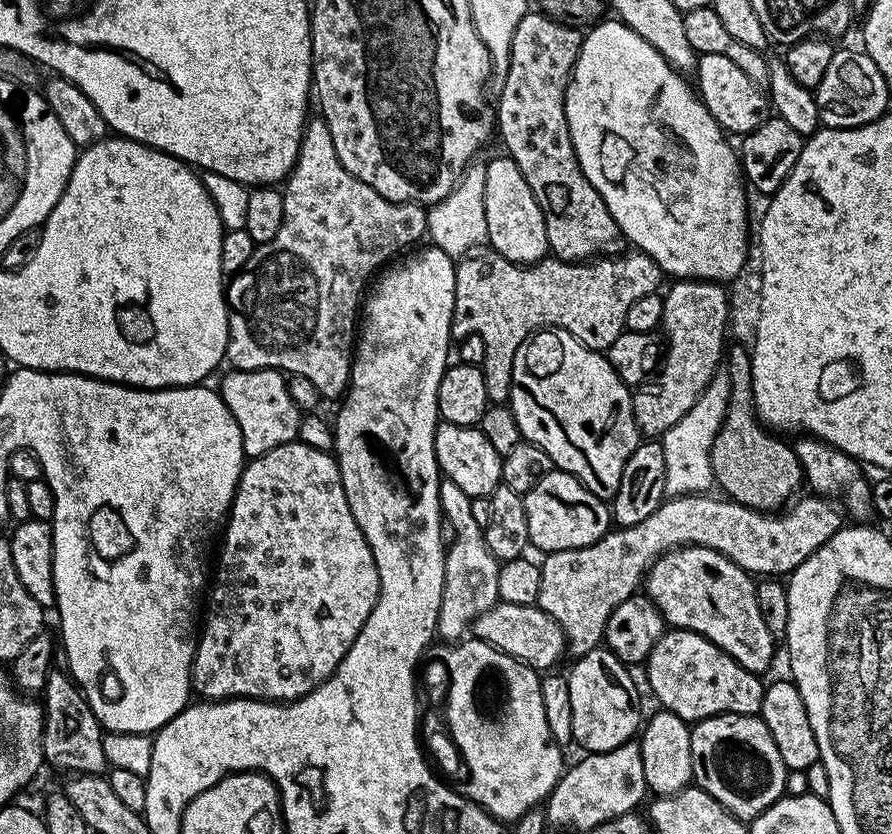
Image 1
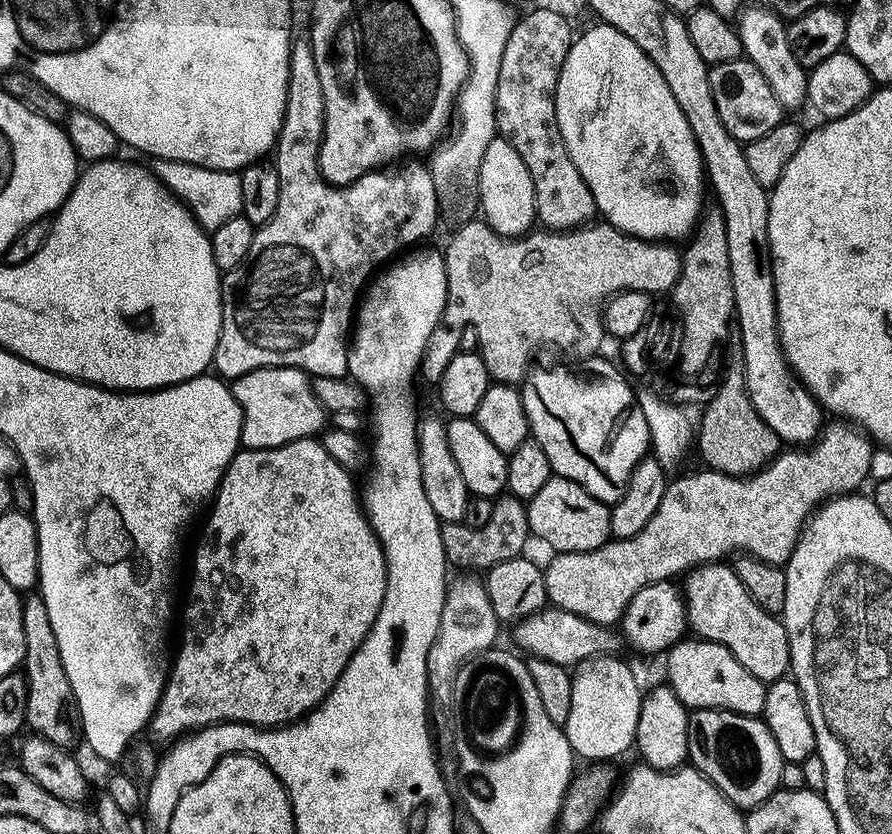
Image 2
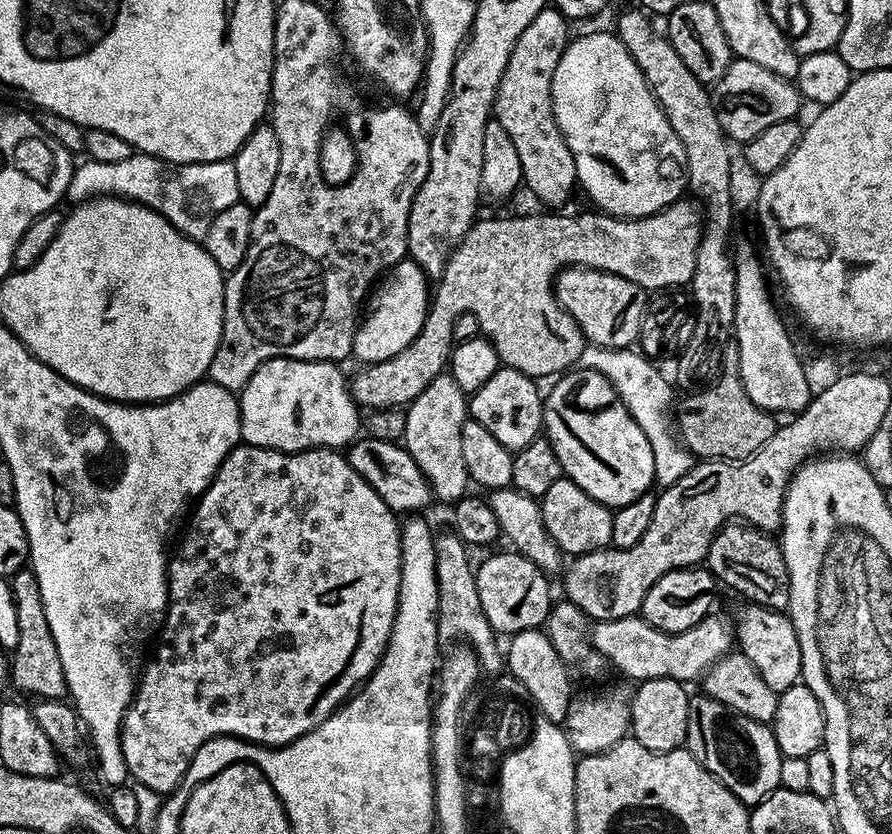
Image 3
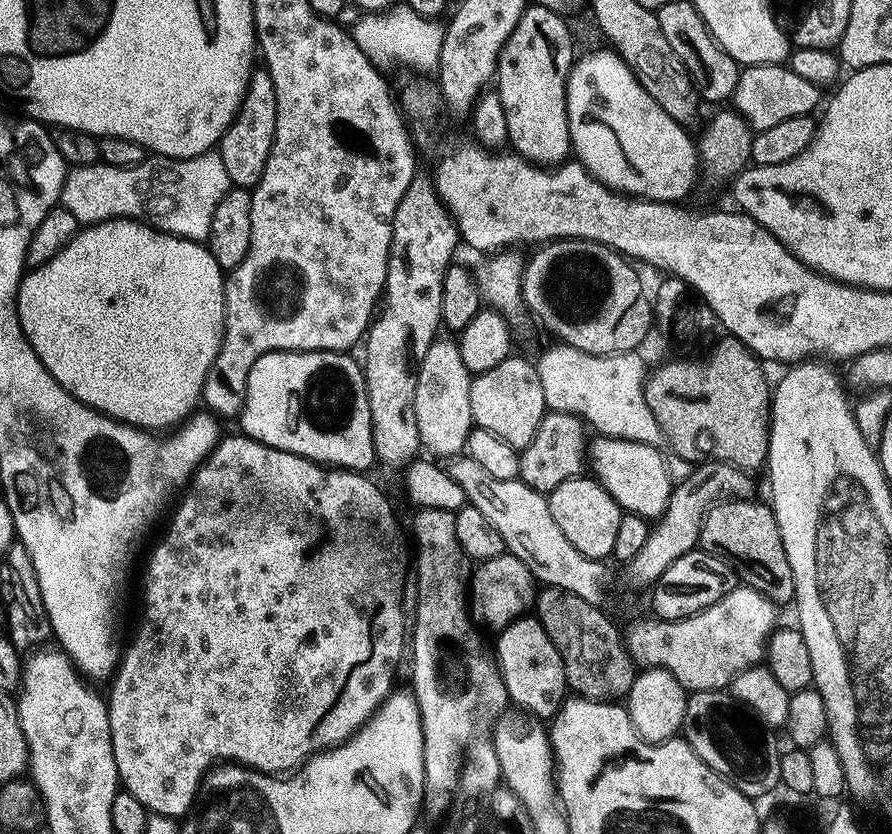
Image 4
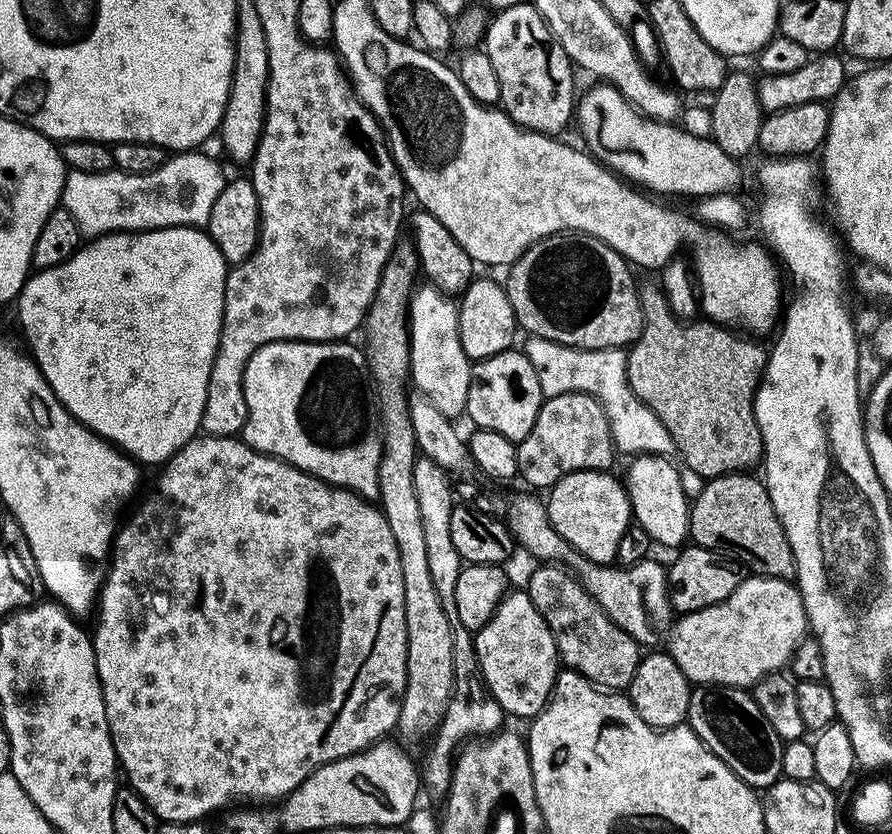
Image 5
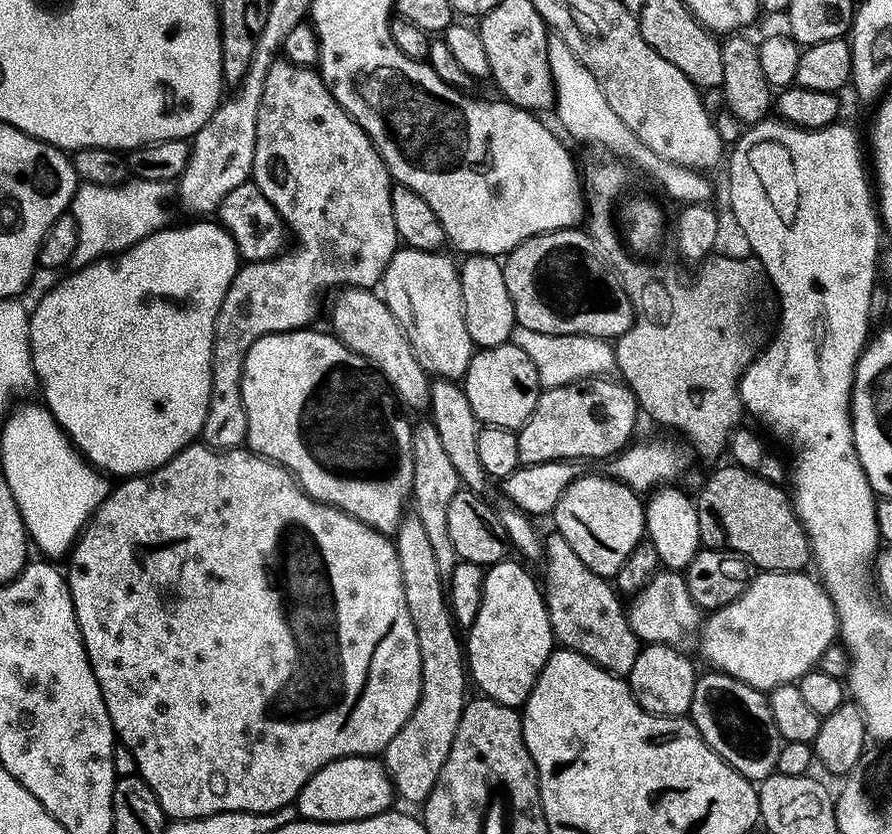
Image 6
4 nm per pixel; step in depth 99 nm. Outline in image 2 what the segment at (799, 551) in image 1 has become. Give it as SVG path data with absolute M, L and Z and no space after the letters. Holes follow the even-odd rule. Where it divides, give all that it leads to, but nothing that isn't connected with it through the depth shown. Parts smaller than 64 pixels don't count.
M831 422L825 423L822 431L811 444L807 446L792 446L787 450L781 451L772 457L767 464L758 472L753 472L751 476L731 476L730 474L722 474L721 472L713 472L711 470L703 470L704 472L692 472L689 476L680 476L671 481L666 491L662 494L662 502L658 502L658 510L654 510L654 518L650 518L650 522L646 522L646 526L638 534L634 534L634 538L626 538L618 540L609 539L607 544L598 546L594 550L586 550L585 552L562 552L553 555L552 561L546 564L544 568L544 581L546 582L546 594L549 601L555 607L566 610L570 614L578 614L584 620L589 620L591 624L601 626L612 626L623 617L626 606L634 598L634 594L638 594L638 590L642 590L647 584L654 582L662 582L663 580L672 580L681 574L687 574L694 568L699 568L701 564L715 564L723 561L725 558L731 557L733 554L743 554L745 556L753 556L759 560L765 560L767 564L777 566L787 565L788 559L792 556L794 546L800 540L800 532L804 529L806 521L815 513L821 504L837 497L847 496L855 493L864 484L864 479L872 472L872 448L874 444L871 439L861 429L853 426L848 422Z

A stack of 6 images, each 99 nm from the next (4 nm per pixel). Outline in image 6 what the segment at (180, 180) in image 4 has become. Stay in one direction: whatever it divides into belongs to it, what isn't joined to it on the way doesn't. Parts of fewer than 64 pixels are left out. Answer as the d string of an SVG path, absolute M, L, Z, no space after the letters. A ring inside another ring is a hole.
M129 179L114 186L81 183L72 195L70 211L78 222L78 246L71 254L71 269L85 268L109 254L125 252L140 240L153 236L169 223L168 207L174 204L174 188L169 182Z

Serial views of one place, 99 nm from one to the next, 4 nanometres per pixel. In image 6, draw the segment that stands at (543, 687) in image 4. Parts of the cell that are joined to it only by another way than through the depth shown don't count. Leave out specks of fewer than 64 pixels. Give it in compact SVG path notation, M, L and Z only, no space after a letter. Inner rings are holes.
M509 558L491 565L485 571L482 586L482 602L478 606L478 618L466 632L466 668L473 685L481 688L483 695L502 706L519 709L527 700L542 666L554 650L550 618L541 585L523 568L519 559Z

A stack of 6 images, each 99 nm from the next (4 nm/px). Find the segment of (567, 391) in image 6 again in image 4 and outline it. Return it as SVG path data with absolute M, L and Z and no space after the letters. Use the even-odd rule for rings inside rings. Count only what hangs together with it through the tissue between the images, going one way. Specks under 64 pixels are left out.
M549 411L538 426L538 434L530 446L519 449L520 480L530 490L538 490L545 494L553 492L562 482L581 475L586 468L586 439L580 429L581 421L571 412Z

